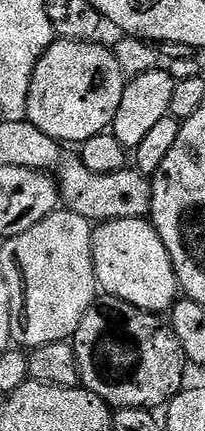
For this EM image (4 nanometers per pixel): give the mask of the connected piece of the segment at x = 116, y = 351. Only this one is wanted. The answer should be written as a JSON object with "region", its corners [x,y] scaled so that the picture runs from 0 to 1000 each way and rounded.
{"region":[[[566,694],[502,698],[459,703],[424,722],[424,731],[405,731],[385,759],[346,784],[376,858],[395,872],[390,891],[463,916],[483,916],[483,926],[502,926],[551,949],[780,951],[820,940],[829,926],[883,910],[907,891],[912,831],[883,814],[873,787],[810,747],[805,754],[785,747],[790,738],[771,729],[629,708],[615,698]]]}

